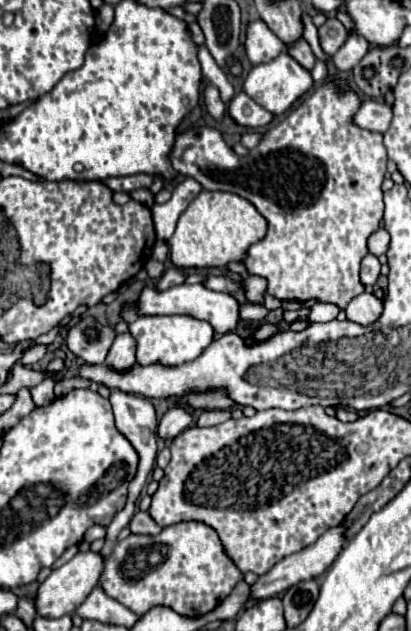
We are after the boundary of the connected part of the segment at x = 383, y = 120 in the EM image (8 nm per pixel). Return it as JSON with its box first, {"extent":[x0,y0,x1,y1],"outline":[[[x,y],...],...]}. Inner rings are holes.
{"extent":[354,99,392,133],"outline":[[[374,99],[362,101],[362,107],[354,117],[354,123],[358,123],[358,127],[376,133],[384,133],[390,127],[390,121],[392,121],[392,107],[388,107],[386,103],[378,103]]]}

